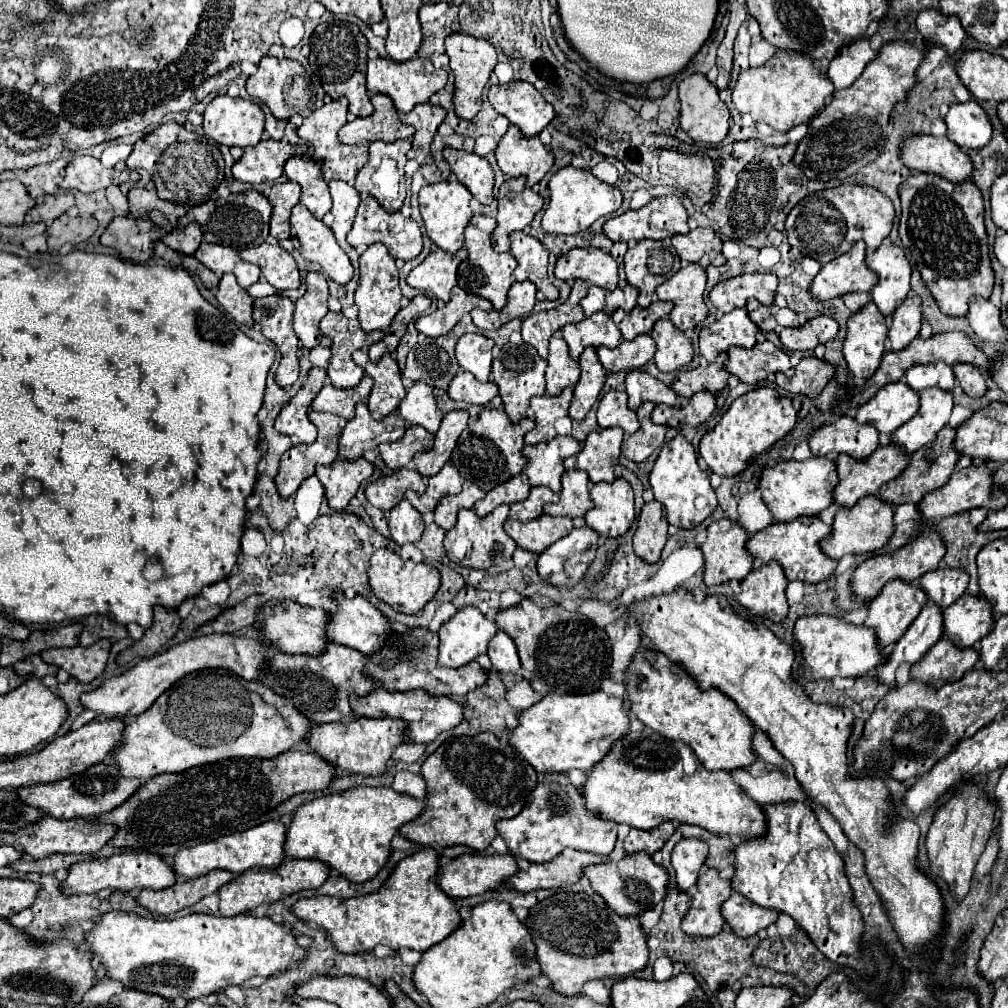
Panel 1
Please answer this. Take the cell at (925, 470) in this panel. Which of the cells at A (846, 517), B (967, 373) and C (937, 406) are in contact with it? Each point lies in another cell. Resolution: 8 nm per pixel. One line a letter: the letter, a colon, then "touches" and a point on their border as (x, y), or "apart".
A: touches (885, 500)
B: apart
C: touches (927, 443)

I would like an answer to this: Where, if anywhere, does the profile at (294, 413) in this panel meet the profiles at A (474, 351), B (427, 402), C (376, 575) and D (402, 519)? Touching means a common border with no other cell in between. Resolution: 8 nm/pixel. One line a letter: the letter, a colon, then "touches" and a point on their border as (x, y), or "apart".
A: apart
B: apart
C: apart
D: apart

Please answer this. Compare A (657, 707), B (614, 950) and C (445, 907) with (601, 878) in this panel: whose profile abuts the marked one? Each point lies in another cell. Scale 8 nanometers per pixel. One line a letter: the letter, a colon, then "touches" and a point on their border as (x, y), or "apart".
A: apart
B: touches (613, 909)
C: apart

